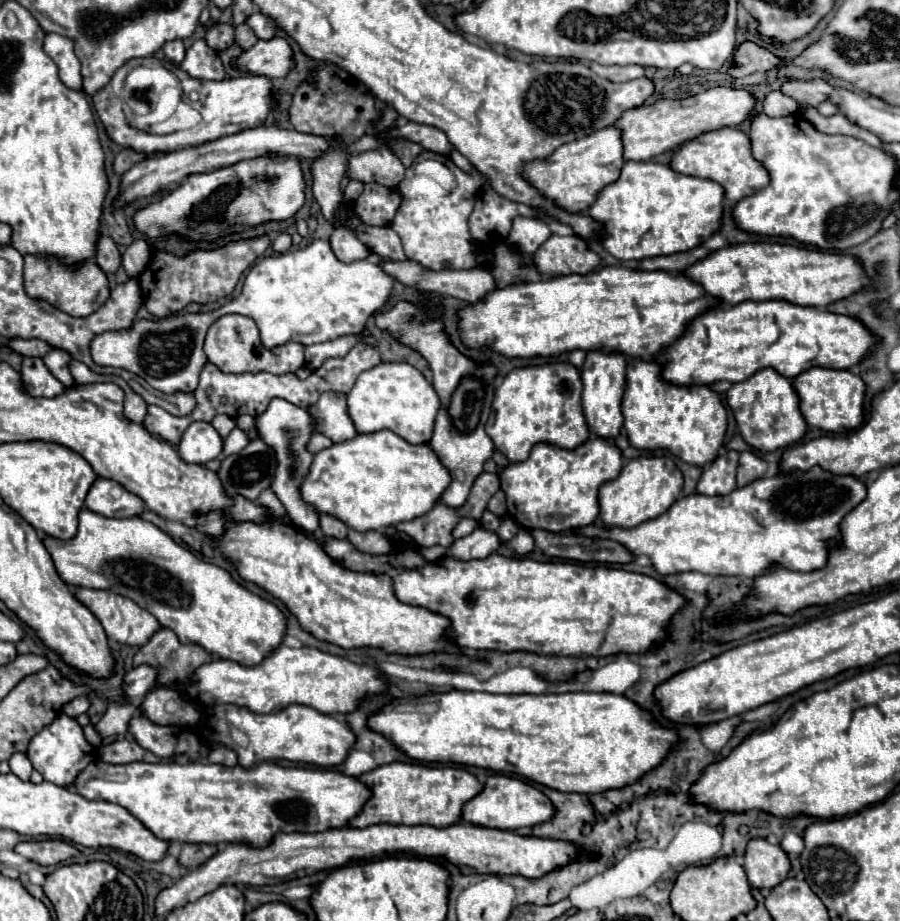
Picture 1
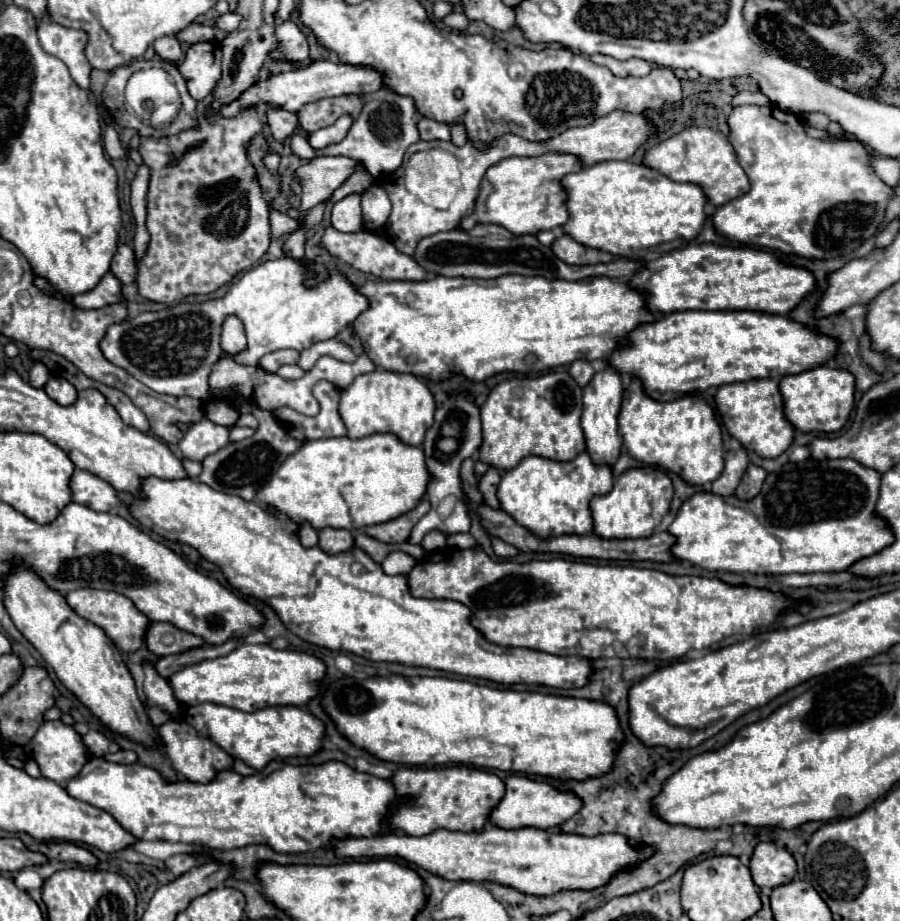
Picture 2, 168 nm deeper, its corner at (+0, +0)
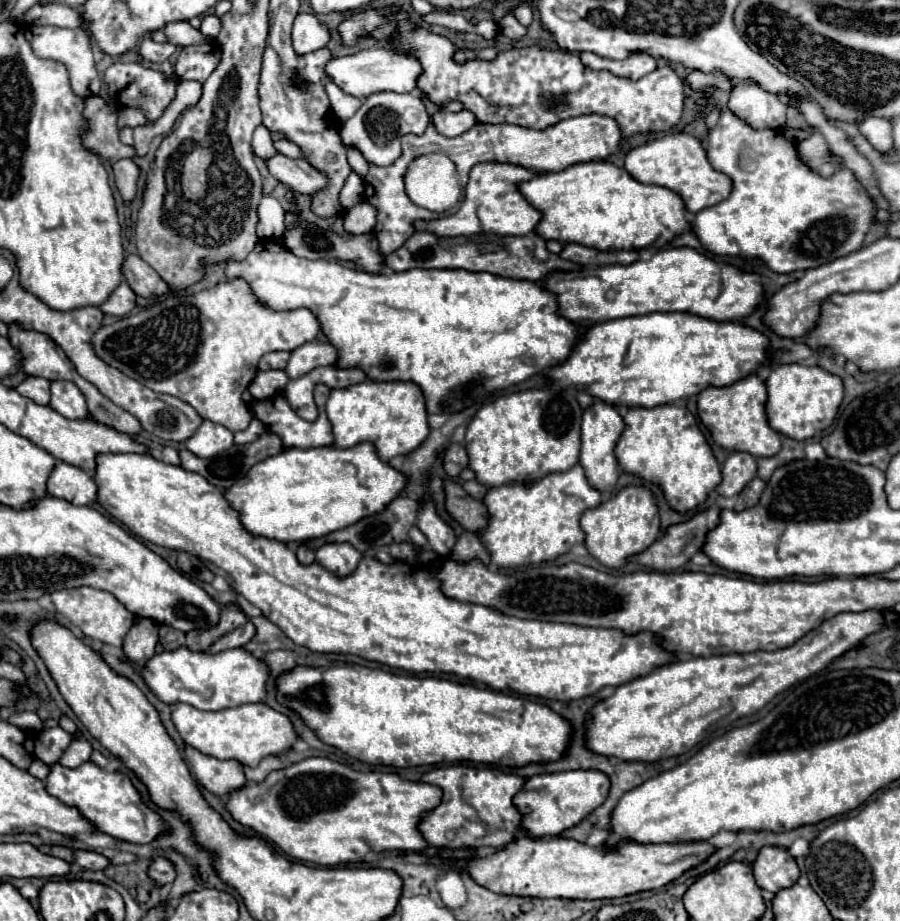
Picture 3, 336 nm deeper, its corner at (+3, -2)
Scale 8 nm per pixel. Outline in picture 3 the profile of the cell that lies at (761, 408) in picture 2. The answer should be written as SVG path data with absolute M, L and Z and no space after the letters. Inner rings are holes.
M747 374L731 386L709 386L699 392L697 414L715 444L729 452L749 452L751 456L773 456L781 450L781 436L767 424L767 388L757 374Z

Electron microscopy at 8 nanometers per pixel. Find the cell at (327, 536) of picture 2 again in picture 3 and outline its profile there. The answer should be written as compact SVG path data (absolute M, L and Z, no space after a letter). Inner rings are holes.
M325 544L315 556L323 568L339 578L353 574L361 562L361 552L351 548L351 544Z

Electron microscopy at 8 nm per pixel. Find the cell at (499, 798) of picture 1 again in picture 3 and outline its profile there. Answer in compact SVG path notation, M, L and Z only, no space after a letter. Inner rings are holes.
M567 770L529 778L525 782L525 788L515 796L515 802L525 816L523 832L537 838L559 836L563 830L577 826L595 808L599 808L605 802L609 788L609 776L599 770Z

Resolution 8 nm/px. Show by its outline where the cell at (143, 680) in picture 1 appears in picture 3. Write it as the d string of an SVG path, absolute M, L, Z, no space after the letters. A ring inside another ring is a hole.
M247 622L247 624L239 626L239 628L235 628L233 632L225 634L223 638L219 638L207 652L221 652L221 650L229 650L229 648L241 648L253 636L255 636L255 624L253 622Z

